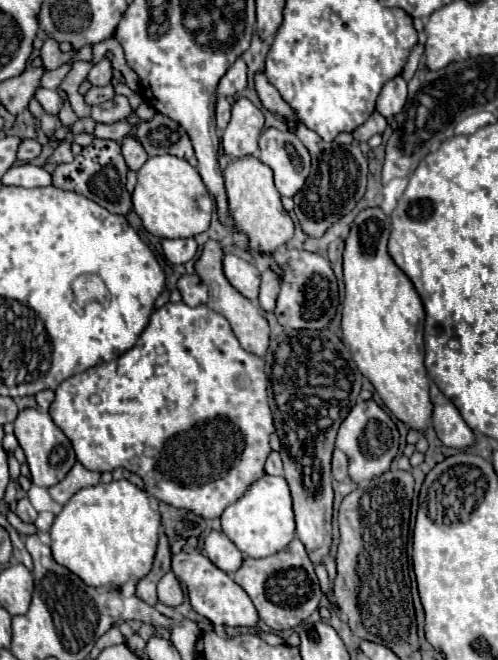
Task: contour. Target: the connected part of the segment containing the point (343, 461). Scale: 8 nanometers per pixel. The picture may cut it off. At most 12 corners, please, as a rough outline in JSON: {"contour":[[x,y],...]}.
{"contour":[[334,449],[332,475],[336,481],[348,477],[348,459]]}

